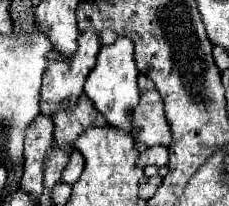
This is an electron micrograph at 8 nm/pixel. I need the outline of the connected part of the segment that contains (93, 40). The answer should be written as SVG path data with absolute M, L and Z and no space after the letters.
M95 30L79 32L77 40L79 40L77 54L73 54L73 58L69 58L69 62L65 62L65 58L57 58L57 54L53 54L53 50L49 50L49 54L47 54L47 68L43 74L43 88L41 88L41 114L51 116L59 108L69 108L83 94L85 78L95 66L95 58L101 48L101 42L99 42L99 34L95 34Z

